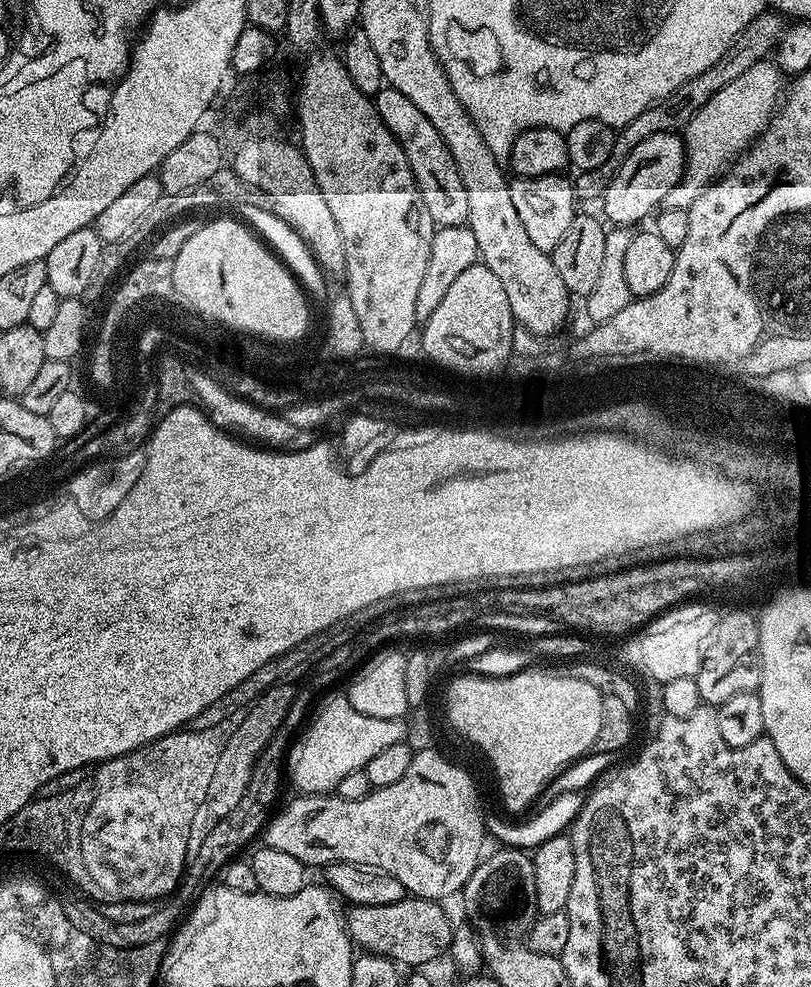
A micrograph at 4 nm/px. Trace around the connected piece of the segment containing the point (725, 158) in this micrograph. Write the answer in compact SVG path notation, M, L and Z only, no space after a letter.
M769 61L756 63L741 78L707 100L706 106L696 112L684 128L685 174L674 190L668 194L670 204L683 204L688 208L708 184L717 180L752 141L764 131L775 115L784 92L783 73Z

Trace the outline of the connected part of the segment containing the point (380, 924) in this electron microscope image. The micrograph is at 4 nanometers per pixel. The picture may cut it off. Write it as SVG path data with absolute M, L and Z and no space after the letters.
M405 898L398 902L392 902L390 906L362 906L357 904L349 907L346 912L348 938L357 949L374 956L384 956L400 966L403 964L428 964L431 960L438 959L443 952L445 955L452 947L454 924L448 921L444 907L443 903L435 900L417 900L415 898Z

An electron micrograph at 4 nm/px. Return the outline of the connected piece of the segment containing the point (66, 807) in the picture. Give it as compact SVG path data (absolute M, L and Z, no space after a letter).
M234 718L227 719L223 722L218 722L217 726L208 727L206 730L194 731L192 729L182 730L164 736L156 743L148 745L145 748L139 748L133 752L128 752L124 756L119 756L113 760L105 760L95 770L89 771L85 775L82 782L78 782L78 786L74 786L71 790L67 790L64 794L55 795L54 798L39 797L23 808L18 814L11 816L10 821L16 824L16 832L12 832L12 840L20 840L20 844L28 844L28 824L32 824L32 844L36 844L36 848L40 848L41 861L49 860L56 869L59 870L65 877L79 881L80 891L84 893L90 900L100 900L105 904L107 900L122 900L125 902L142 902L150 900L153 902L163 901L165 898L172 895L177 888L180 887L180 882L184 874L184 865L187 862L188 839L190 838L190 818L196 810L196 806L200 804L208 781L212 779L218 754L223 751L228 743L230 736L236 730L237 721Z

